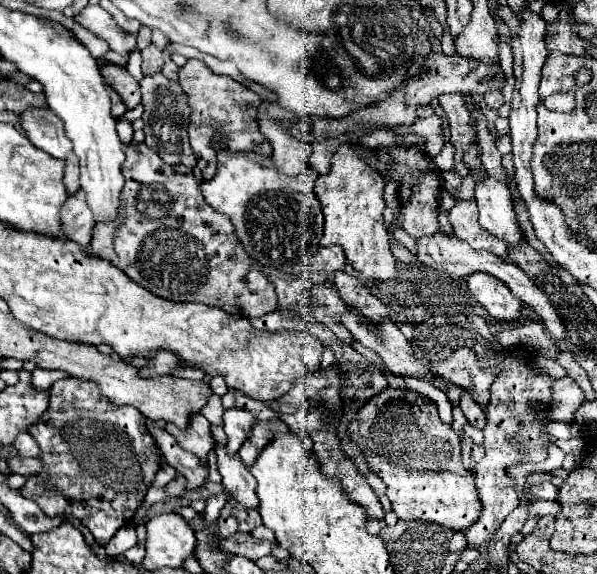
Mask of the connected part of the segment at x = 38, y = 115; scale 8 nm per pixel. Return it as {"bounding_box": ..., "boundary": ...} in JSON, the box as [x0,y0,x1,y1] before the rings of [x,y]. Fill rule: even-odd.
{"bounding_box":[18,107,80,191],"boundary":[[[30,107],[24,113],[18,115],[20,125],[26,133],[26,137],[32,141],[34,147],[46,151],[48,155],[56,159],[66,161],[66,189],[78,191],[80,187],[80,163],[78,157],[72,151],[72,143],[64,133],[64,123],[58,119],[58,115],[50,107]]]}

